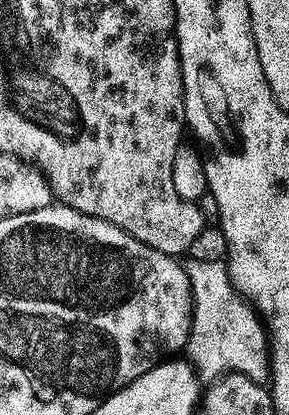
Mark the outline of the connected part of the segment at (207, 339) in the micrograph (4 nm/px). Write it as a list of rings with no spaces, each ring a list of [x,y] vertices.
[[[190,258],[184,267],[192,299],[185,357],[203,379],[217,380],[239,374],[259,384],[269,383],[272,378],[272,352],[268,347],[267,329],[258,311],[234,286],[227,263],[201,262]]]

